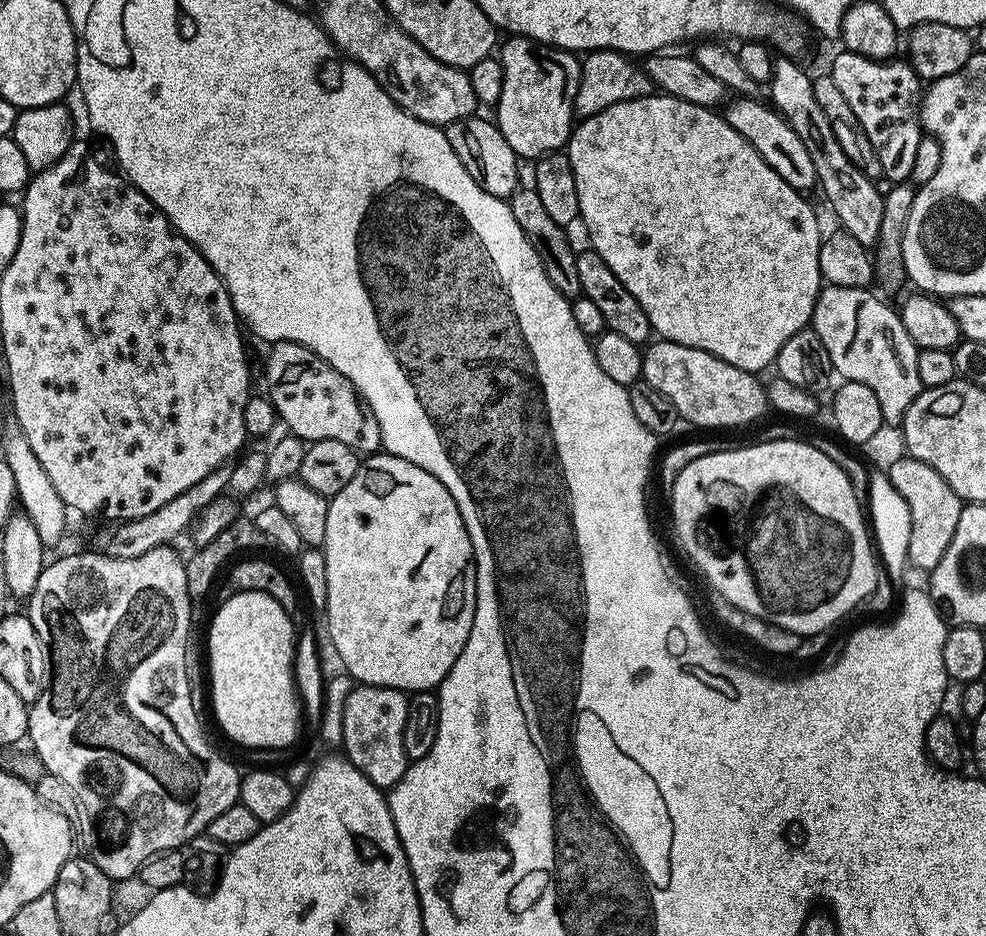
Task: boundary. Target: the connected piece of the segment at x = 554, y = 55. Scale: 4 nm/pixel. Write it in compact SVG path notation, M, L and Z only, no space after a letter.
M527 36L507 37L508 41L501 43L498 48L498 59L504 77L502 78L502 98L494 105L494 123L500 129L502 138L510 142L517 157L544 157L548 153L559 153L568 143L574 127L574 98L578 94L581 61L571 52L563 48L553 48L530 40Z

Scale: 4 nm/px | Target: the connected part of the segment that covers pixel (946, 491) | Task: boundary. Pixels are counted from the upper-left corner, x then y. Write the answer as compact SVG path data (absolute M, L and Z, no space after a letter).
M901 455L901 460L896 460L886 468L886 473L899 494L906 500L910 508L910 544L907 563L913 568L931 570L942 562L942 554L946 554L946 546L950 546L950 538L954 538L954 530L958 526L958 518L962 501L954 490L926 462L916 460L913 456Z

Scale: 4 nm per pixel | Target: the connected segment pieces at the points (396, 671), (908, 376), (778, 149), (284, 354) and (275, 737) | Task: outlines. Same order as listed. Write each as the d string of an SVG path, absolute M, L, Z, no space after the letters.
M381 451L371 458L361 459L360 469L338 490L336 496L328 500L329 513L326 516L326 534L322 551L326 558L326 626L330 630L330 638L334 638L334 646L338 650L338 658L344 664L344 671L352 677L356 684L369 684L383 688L396 688L399 692L431 692L439 689L441 682L450 674L450 666L458 662L458 654L466 646L466 638L470 638L470 626L474 622L476 609L476 565L472 558L472 543L466 530L466 522L462 522L462 514L446 486L434 478L434 474L426 474L422 466L414 466L406 458L398 458L389 452Z
M829 284L821 287L820 297L816 299L816 305L812 311L810 325L822 338L822 346L826 346L826 354L830 354L833 373L845 381L853 380L862 386L870 386L878 402L882 406L882 418L885 425L903 425L906 410L918 398L922 391L922 385L918 378L918 347L911 340L910 334L900 320L899 311L888 304L883 304L872 290L865 288L851 288L850 286L836 286Z
M732 98L727 101L722 115L742 138L746 138L762 154L762 158L782 178L797 190L817 187L816 171L814 170L814 158L810 158L810 150L806 150L806 142L794 134L794 130L784 120L783 116L772 107L771 103L760 98Z
M278 340L271 345L268 361L264 364L264 376L268 379L267 399L276 407L276 414L281 425L285 424L287 431L305 442L317 440L333 440L346 442L355 447L360 454L376 454L381 451L380 427L374 414L366 411L362 397L355 386L334 366L330 366L318 354L314 354L306 346L295 344L289 340Z
M233 591L231 595L213 614L212 625L208 628L208 664L212 667L212 708L216 711L216 720L221 730L236 744L245 744L248 748L288 748L300 732L300 704L296 701L296 684L292 681L292 647L296 644L296 636L292 633L293 617L285 608L278 606L270 594Z

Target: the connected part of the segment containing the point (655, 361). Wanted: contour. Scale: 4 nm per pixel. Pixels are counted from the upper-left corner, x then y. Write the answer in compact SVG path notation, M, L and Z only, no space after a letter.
M663 338L655 342L649 343L643 349L642 379L654 386L654 390L666 394L670 402L674 402L674 410L679 414L681 421L689 420L700 428L736 428L756 421L769 409L767 389L755 373L740 370L728 362L723 362L716 355L706 350L698 350L694 346L682 346L678 342L670 342Z

